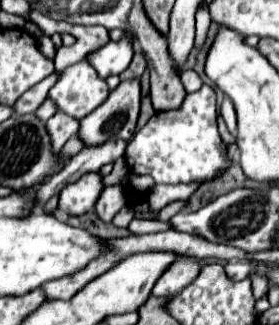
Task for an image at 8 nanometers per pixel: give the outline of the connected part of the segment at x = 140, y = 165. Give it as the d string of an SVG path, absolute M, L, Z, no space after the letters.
M202 85L200 91L186 95L180 109L154 113L138 135L130 139L124 157L132 173L150 175L156 183L212 181L222 175L230 163L226 159L226 145L222 143L216 127L214 89Z

